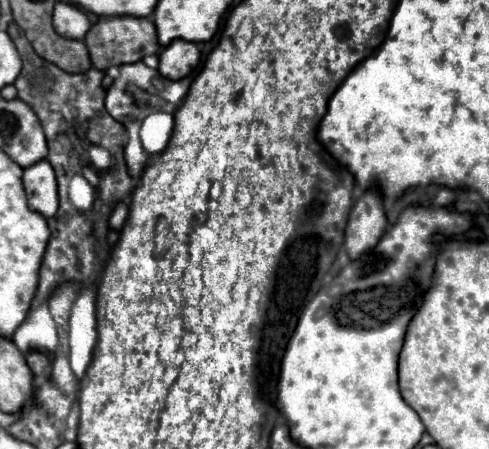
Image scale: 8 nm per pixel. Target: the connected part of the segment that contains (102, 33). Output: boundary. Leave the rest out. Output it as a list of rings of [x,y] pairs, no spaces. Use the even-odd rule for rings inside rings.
[[[112,16],[112,18],[100,18],[90,32],[84,38],[92,66],[96,70],[108,70],[110,66],[122,66],[140,62],[148,54],[156,54],[160,50],[160,44],[156,40],[156,26],[148,18],[136,18],[136,16]]]

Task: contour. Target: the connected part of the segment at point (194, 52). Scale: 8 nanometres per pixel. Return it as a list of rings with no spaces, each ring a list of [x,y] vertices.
[[[174,40],[160,54],[158,72],[168,80],[180,80],[188,76],[200,60],[200,52],[196,44],[186,40]]]

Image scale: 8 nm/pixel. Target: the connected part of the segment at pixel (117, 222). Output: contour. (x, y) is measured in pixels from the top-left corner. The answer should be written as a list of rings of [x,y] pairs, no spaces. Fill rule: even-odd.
[[[120,202],[120,204],[114,208],[112,216],[110,216],[110,226],[112,226],[114,230],[122,230],[124,224],[126,224],[126,220],[128,220],[128,206]]]

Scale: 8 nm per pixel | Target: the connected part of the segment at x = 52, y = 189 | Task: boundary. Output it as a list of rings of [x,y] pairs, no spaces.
[[[40,160],[24,168],[24,190],[28,206],[50,218],[58,210],[58,184],[48,160]]]

